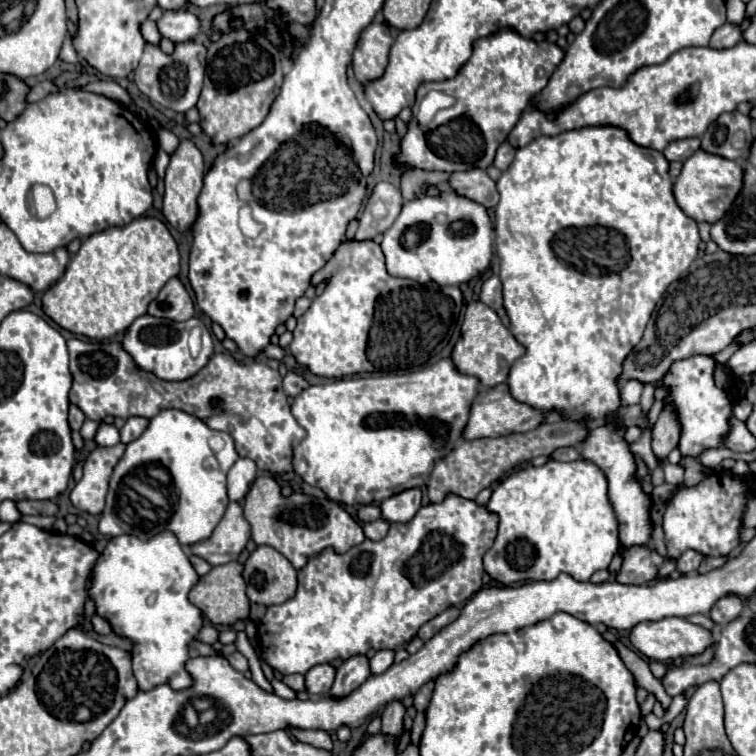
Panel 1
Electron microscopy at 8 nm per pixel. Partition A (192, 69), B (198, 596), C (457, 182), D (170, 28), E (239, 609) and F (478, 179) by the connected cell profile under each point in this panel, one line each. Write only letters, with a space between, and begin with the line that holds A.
A
B E
C F
D

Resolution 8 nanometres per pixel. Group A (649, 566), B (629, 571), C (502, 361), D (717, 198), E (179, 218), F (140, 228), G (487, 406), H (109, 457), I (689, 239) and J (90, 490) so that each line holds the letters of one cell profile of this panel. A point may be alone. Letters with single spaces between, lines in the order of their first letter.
A B
C
D
E
F
G
H J
I

